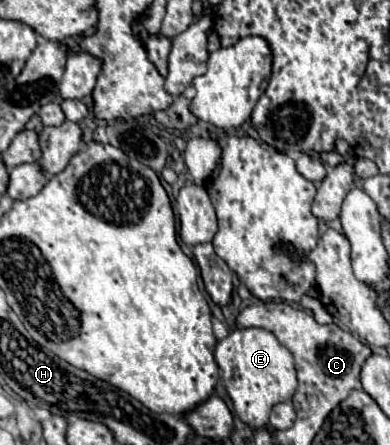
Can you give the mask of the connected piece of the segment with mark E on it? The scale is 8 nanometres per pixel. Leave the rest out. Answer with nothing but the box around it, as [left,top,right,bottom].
[214,330,296,428]

